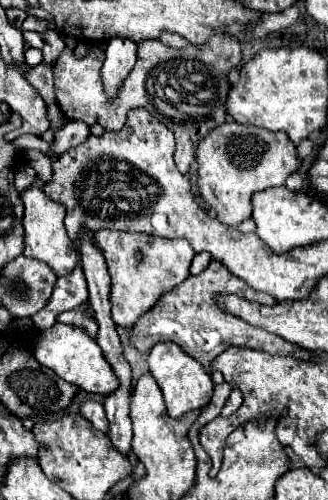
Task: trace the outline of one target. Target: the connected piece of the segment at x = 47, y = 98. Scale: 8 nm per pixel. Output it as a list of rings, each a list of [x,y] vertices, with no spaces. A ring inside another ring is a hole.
[[[38,64],[38,66],[30,68],[28,74],[26,74],[26,80],[38,90],[38,94],[44,98],[44,102],[48,106],[58,104],[56,96],[54,96],[54,82],[52,82],[52,70],[50,70],[50,66]]]

